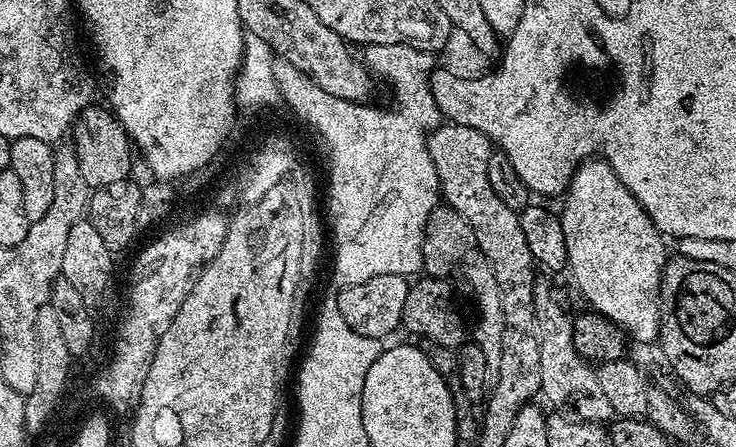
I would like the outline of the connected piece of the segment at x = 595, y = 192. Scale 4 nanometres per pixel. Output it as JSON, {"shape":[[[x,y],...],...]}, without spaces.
{"shape":[[[589,158],[581,163],[568,183],[563,200],[564,212],[561,211],[559,217],[566,240],[567,271],[572,272],[577,290],[588,303],[585,305],[607,320],[613,320],[638,343],[648,344],[651,340],[653,343],[660,335],[660,283],[666,263],[665,237],[656,229],[634,194],[630,194],[618,174],[614,174],[612,167],[602,158]]]}

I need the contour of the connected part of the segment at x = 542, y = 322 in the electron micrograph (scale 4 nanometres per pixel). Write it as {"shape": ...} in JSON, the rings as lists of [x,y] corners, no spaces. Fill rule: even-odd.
{"shape":[[[544,278],[537,279],[535,286],[536,331],[540,337],[540,361],[542,362],[542,382],[539,395],[545,396],[556,407],[553,409],[567,410],[577,421],[599,425],[611,421],[614,413],[610,402],[606,402],[606,394],[602,394],[602,385],[598,383],[596,368],[589,361],[583,360],[574,350],[573,317],[567,316],[552,301],[552,296],[548,293],[548,284]]]}

